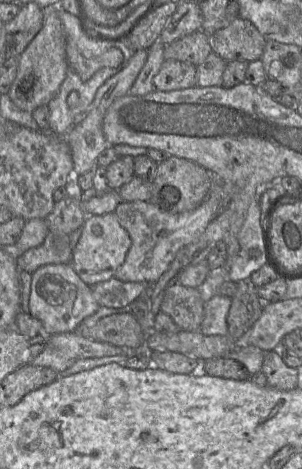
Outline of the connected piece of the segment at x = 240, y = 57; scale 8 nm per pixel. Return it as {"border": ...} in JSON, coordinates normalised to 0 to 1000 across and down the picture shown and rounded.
{"border":[[[798,36],[699,77],[702,109],[748,132],[858,128],[881,92],[844,53]]]}

